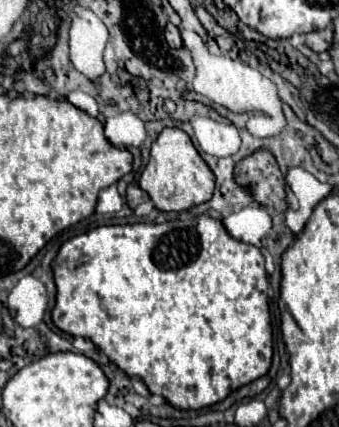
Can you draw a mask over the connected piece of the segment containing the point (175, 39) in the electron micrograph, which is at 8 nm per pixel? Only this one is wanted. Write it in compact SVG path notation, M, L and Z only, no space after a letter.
M167 23L165 27L165 39L169 43L169 47L175 47L179 49L183 43L181 43L181 35L179 35L179 29L173 25L173 23Z

